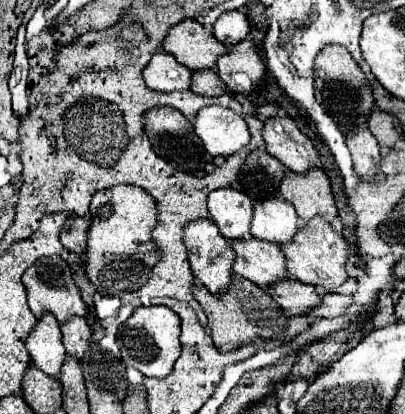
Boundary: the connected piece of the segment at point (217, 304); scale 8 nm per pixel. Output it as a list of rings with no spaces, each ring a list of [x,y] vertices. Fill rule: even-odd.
[[[232,274],[232,284],[228,284],[228,288],[220,296],[210,294],[208,288],[204,288],[202,284],[192,284],[192,294],[196,296],[202,310],[208,316],[210,338],[220,352],[228,352],[236,346],[248,344],[248,340],[254,340],[254,336],[272,336],[274,338],[278,332],[284,330],[286,318],[284,318],[280,306],[266,294],[266,290],[262,286],[252,284],[250,280],[244,280],[242,276]]]

